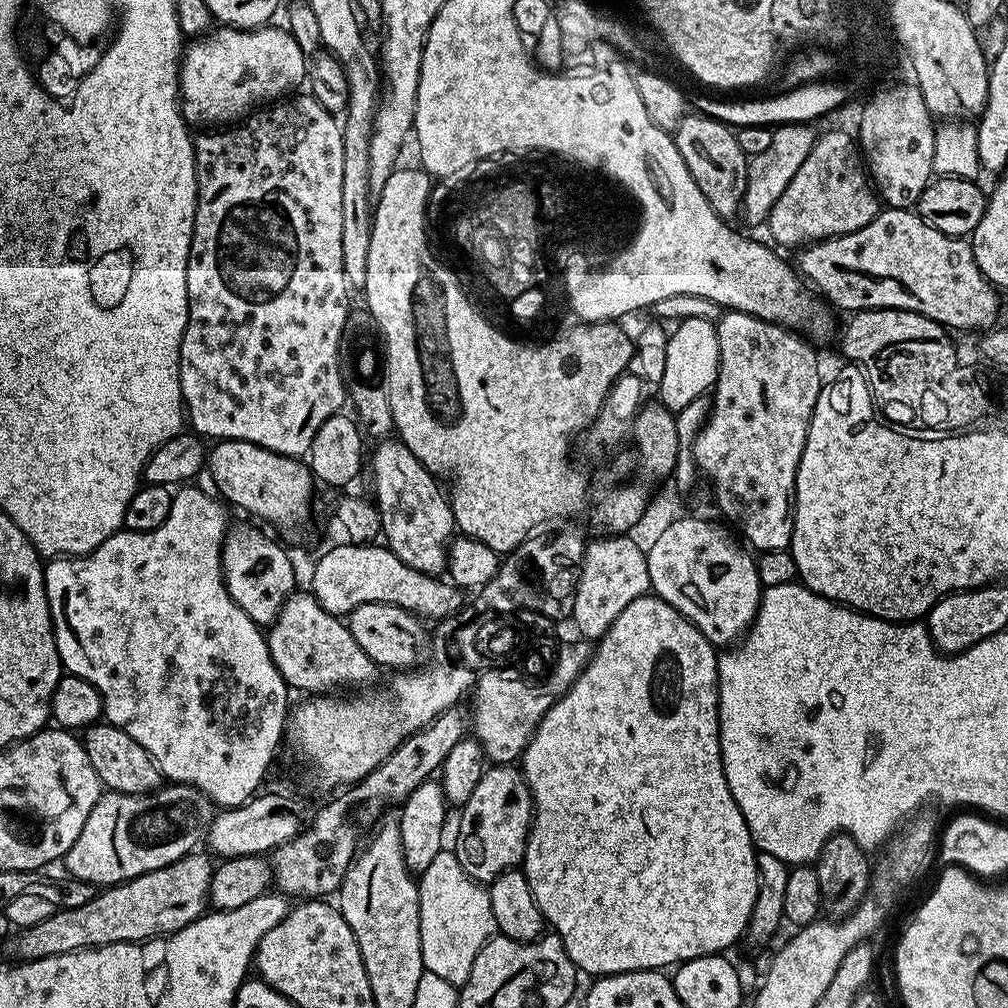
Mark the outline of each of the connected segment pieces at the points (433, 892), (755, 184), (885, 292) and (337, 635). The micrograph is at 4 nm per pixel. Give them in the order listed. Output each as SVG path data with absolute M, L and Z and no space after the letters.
M442 850L418 876L421 908L421 948L425 972L463 986L474 970L478 950L497 931L488 888L479 884L458 862L455 851Z
M785 123L772 128L770 147L762 150L762 154L751 157L746 174L746 194L742 205L742 217L748 224L763 225L768 219L770 210L778 198L782 198L782 190L790 186L794 174L798 174L798 166L806 162L810 150L814 150L818 132L812 129L811 123Z
M885 207L870 223L862 226L862 230L854 230L850 234L801 247L798 255L798 271L801 277L829 305L832 303L836 308L845 308L848 314L867 308L897 308L907 312L920 312L949 330L988 330L993 327L992 319L1000 312L1001 293L992 287L982 270L976 269L969 241L936 232L934 226L923 223L919 215L906 214L902 208Z
M297 590L282 606L278 618L266 632L270 658L289 689L301 688L304 694L332 694L343 684L368 684L378 673L376 661L354 642L347 623L330 614L308 590Z

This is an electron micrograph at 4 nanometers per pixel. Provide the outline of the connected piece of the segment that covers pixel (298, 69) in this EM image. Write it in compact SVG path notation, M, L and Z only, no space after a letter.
M220 26L206 36L193 39L189 43L192 45L183 49L180 61L180 111L189 125L235 125L261 106L287 97L296 90L291 88L305 83L306 54L287 27L272 27Z

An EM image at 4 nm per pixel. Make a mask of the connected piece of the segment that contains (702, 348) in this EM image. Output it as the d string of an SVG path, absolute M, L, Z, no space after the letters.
M704 316L683 317L674 332L669 333L662 380L658 385L659 403L673 414L685 409L690 402L701 399L714 385L720 365L720 347L715 323Z

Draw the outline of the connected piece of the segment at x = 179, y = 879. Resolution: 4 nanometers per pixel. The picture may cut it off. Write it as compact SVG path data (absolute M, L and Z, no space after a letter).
M189 854L158 870L150 870L133 880L105 887L86 906L60 908L46 922L21 928L3 941L2 948L16 962L50 958L83 948L107 944L135 944L182 930L205 915L210 904L214 864L204 856Z

